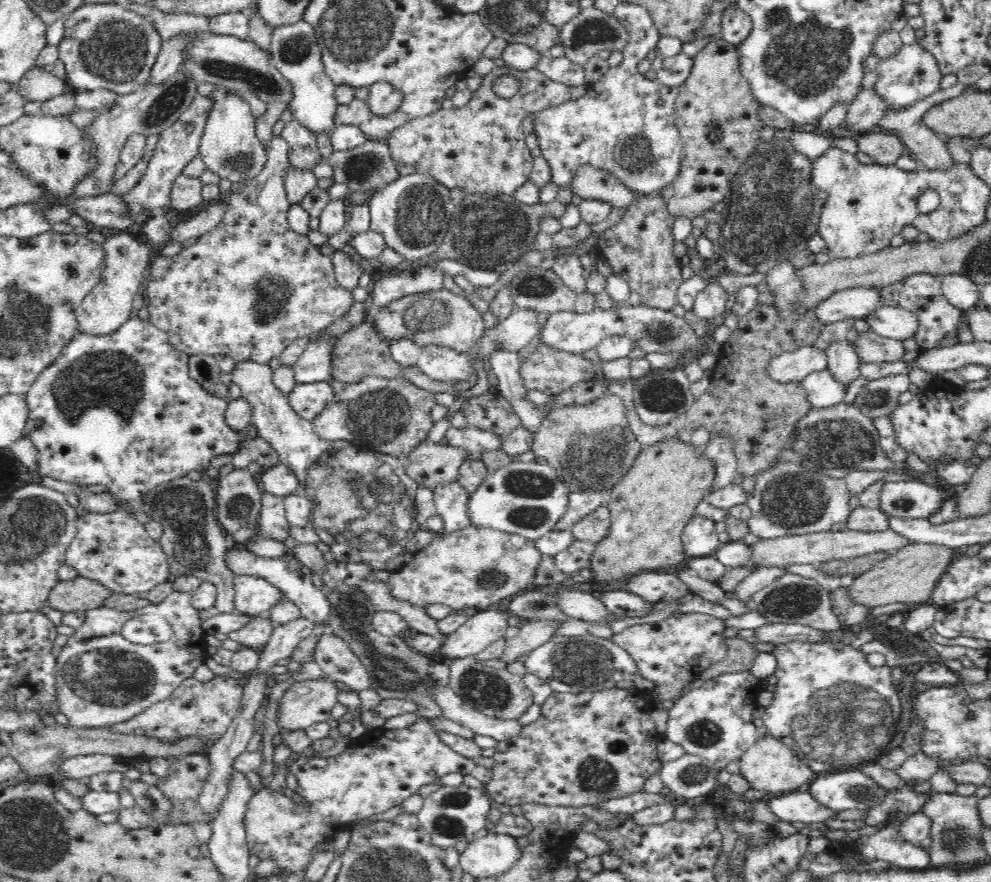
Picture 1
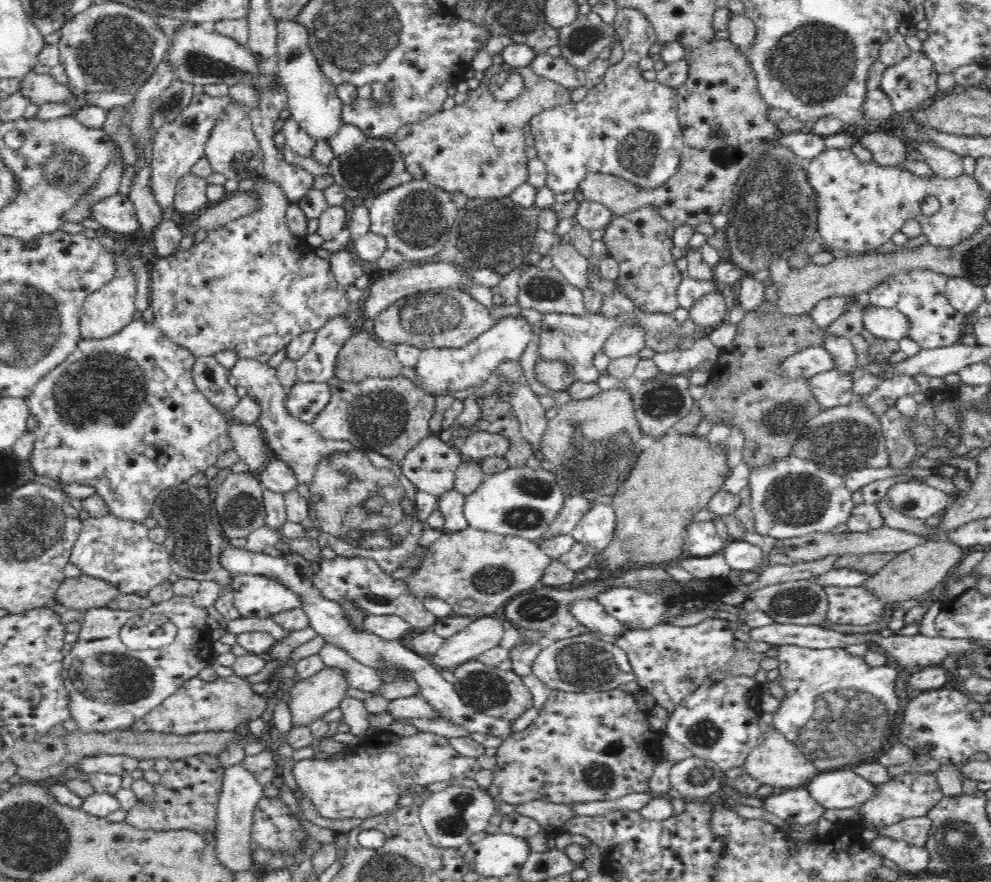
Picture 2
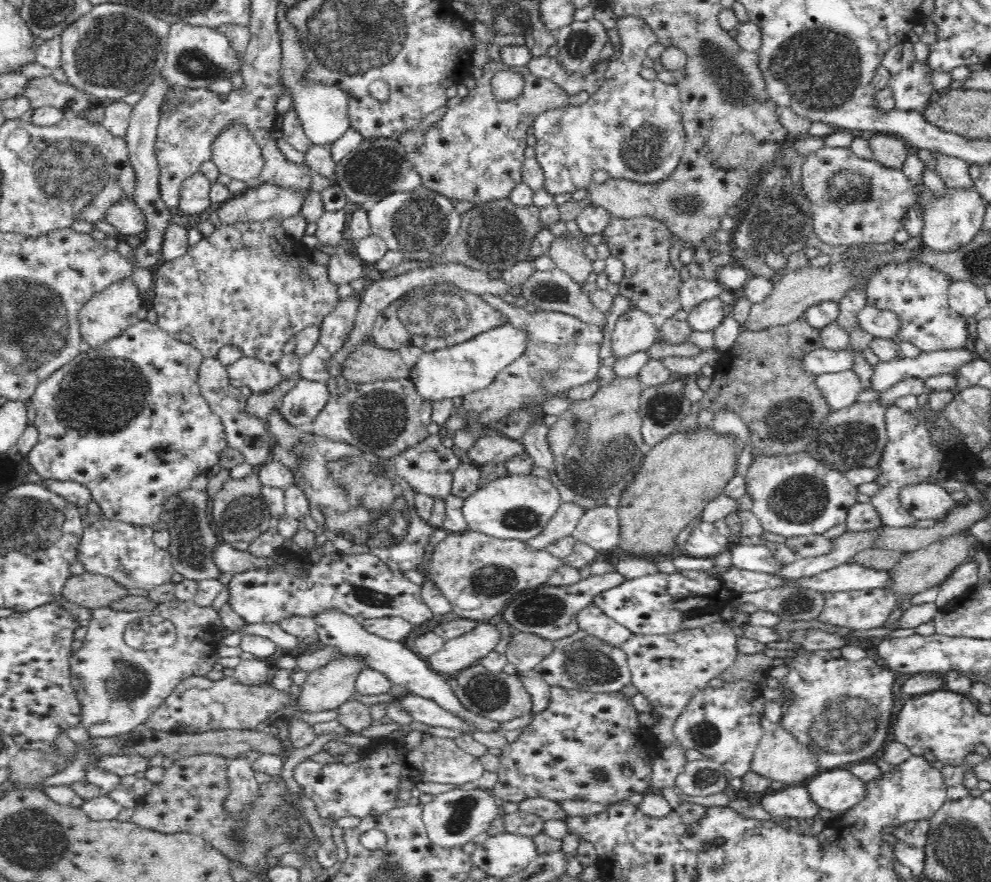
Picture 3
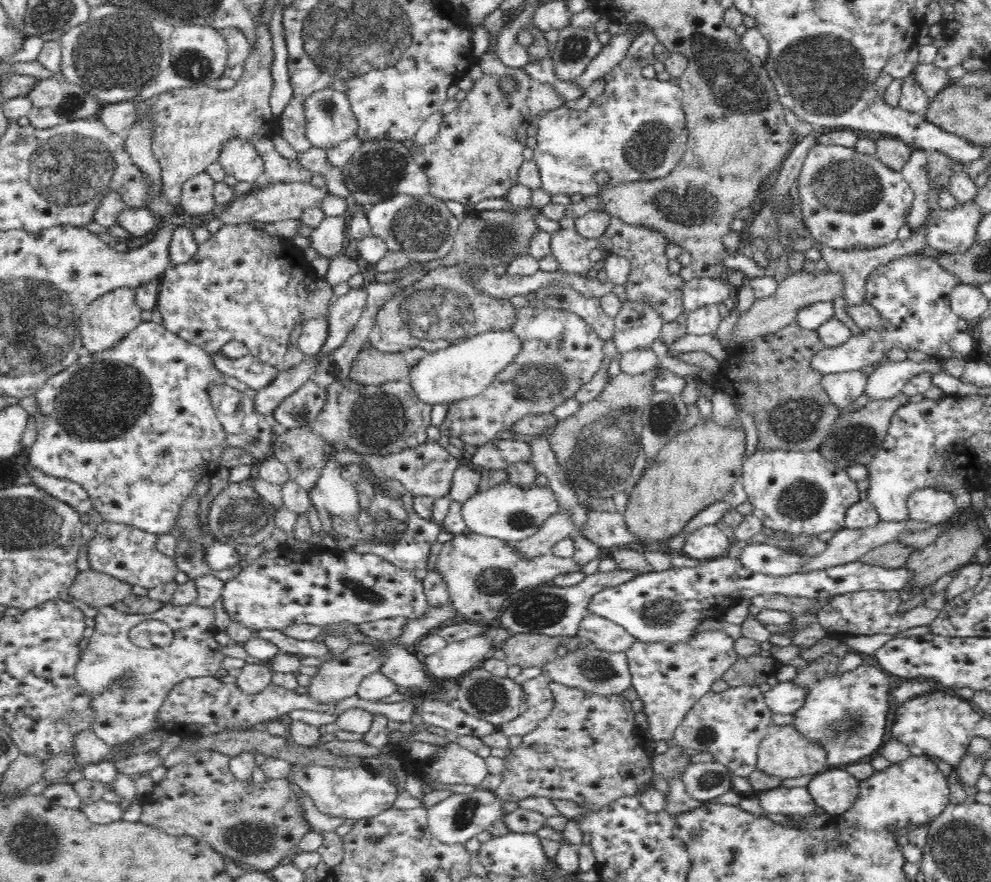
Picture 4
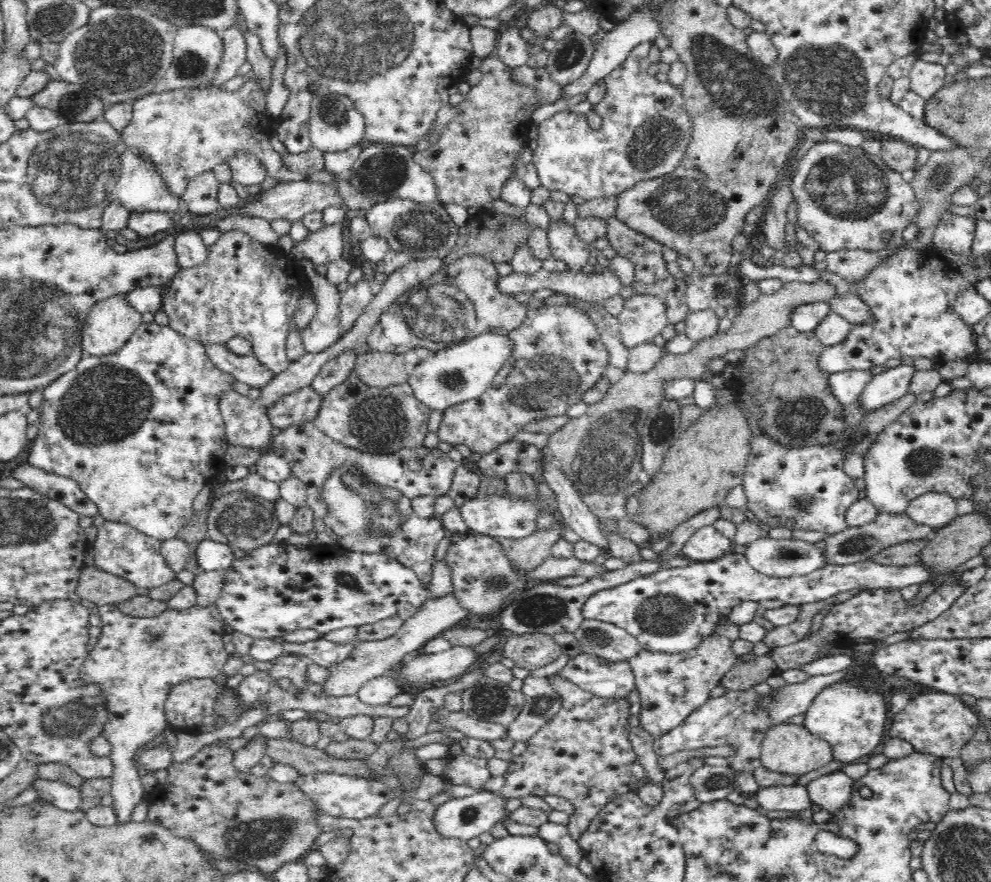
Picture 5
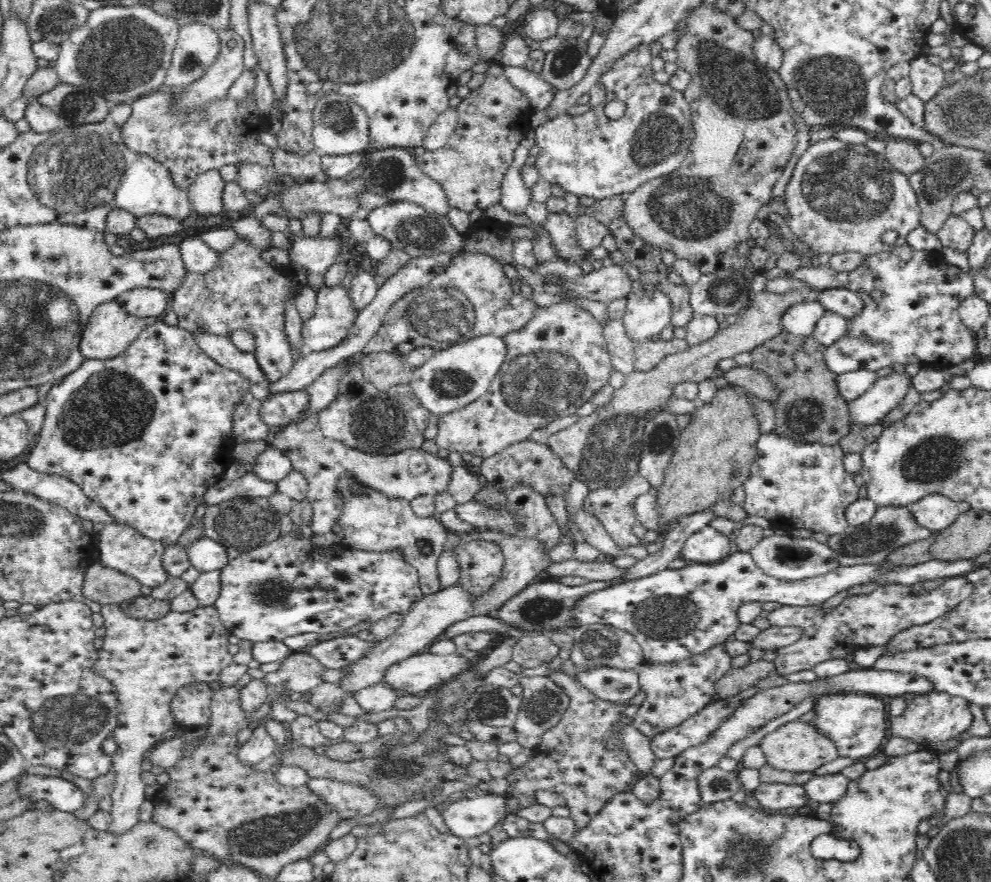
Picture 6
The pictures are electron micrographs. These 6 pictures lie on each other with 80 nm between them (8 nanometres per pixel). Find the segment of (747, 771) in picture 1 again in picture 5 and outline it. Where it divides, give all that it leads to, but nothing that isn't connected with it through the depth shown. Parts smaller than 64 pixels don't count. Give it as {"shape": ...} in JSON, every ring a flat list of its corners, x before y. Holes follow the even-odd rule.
{"shape":[[780,724,766,732,765,740,761,743,761,761,768,770,782,772,784,774,803,775,812,772,820,766,826,766,834,760,834,751,826,740,812,735,806,727,798,724]]}

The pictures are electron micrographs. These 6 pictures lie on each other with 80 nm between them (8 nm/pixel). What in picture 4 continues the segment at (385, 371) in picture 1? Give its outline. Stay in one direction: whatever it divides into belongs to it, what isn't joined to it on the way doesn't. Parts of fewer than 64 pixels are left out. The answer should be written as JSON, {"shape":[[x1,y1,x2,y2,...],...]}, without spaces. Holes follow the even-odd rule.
{"shape":[[368,346,352,363,349,378,363,385,378,386,408,380,410,369,403,353,380,352]]}

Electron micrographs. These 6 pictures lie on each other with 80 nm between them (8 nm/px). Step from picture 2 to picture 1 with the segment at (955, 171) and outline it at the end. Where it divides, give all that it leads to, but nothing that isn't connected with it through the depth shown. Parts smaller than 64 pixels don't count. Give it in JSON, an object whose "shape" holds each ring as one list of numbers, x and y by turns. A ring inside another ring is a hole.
{"shape":[[957,82,954,86,947,88,946,90,939,90,929,96,927,99,918,101,917,103,911,104,906,109,895,110,890,108,887,112,887,116,884,117,878,124,878,129,882,128,886,134,898,134,904,143,907,152,914,152,916,158,924,164,924,168,928,171,945,171,946,169,952,168,956,162,953,154,947,147,947,144,940,139,934,131,930,130,924,124,923,118,926,111,934,104,944,100,950,100,952,97,960,96,968,86]]}

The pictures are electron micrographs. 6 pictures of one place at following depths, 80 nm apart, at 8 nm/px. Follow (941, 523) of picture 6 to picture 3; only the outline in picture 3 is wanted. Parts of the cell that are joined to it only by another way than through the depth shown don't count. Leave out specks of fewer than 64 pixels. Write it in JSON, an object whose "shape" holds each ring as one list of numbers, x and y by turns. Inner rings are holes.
{"shape":[[922,483,907,486,901,492,902,506,909,512,911,519,941,521,952,509,956,501,938,483]]}

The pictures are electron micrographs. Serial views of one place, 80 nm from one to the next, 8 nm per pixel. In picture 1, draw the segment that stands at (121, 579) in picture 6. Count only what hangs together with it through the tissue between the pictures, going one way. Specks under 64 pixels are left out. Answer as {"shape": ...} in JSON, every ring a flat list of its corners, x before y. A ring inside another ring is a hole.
{"shape":[[82,576,61,581,49,592,49,605,62,612,87,612,100,608,112,596,109,588,97,580]]}

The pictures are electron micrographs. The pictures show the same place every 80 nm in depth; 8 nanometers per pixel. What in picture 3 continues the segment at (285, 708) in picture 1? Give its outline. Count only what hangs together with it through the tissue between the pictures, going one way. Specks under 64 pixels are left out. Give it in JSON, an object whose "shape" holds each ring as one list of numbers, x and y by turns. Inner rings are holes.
{"shape":[[340,654,326,666,308,675,299,696,298,710,322,712,338,709,354,697,358,674,368,669,370,667,364,657]]}

